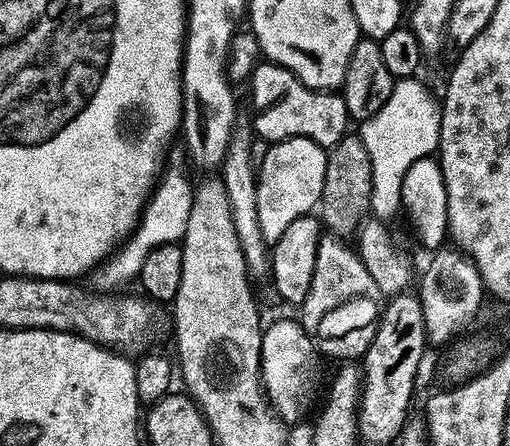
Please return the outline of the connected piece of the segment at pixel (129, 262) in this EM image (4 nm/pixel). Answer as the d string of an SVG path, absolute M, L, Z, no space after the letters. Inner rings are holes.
M172 166L163 171L136 231L128 237L126 243L115 254L108 257L99 273L100 284L112 290L124 290L127 284L135 285L140 278L140 271L146 258L160 246L180 244L189 226L190 210L193 209L195 196L194 184L188 180L185 170L180 166ZM104 272L104 273L103 273Z

